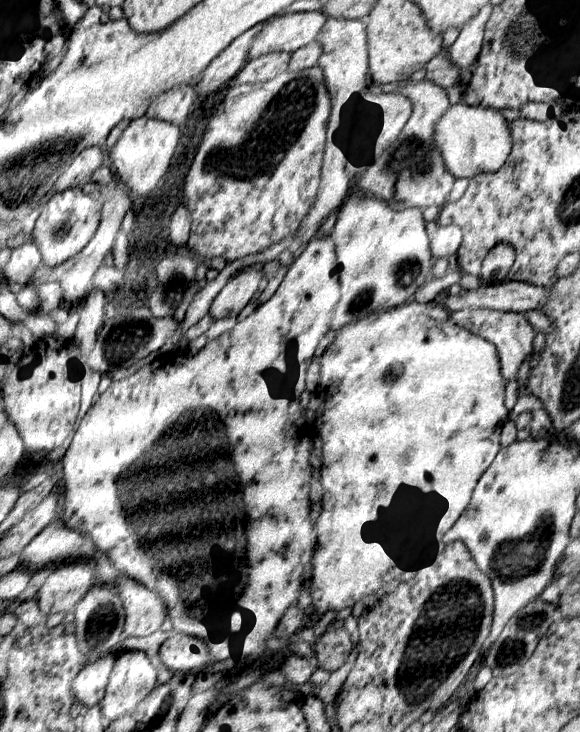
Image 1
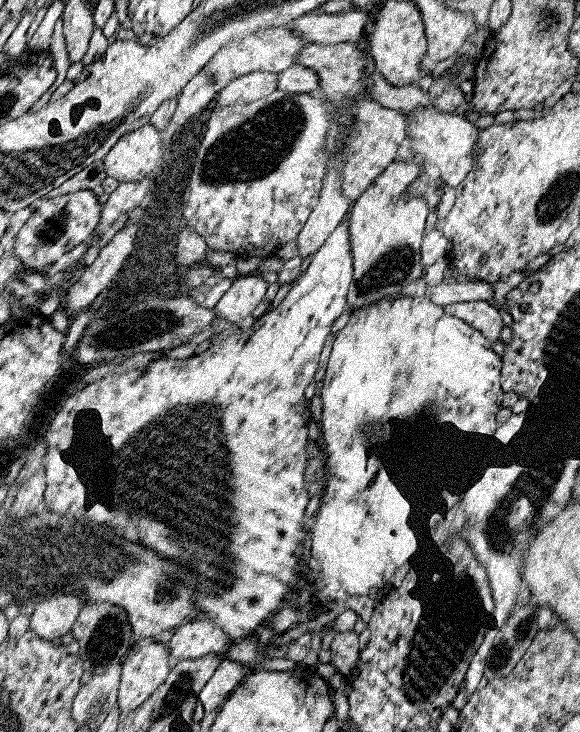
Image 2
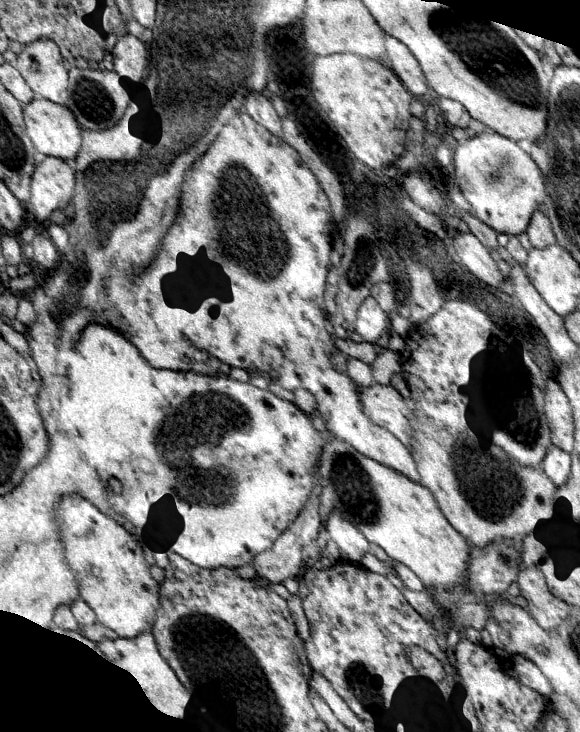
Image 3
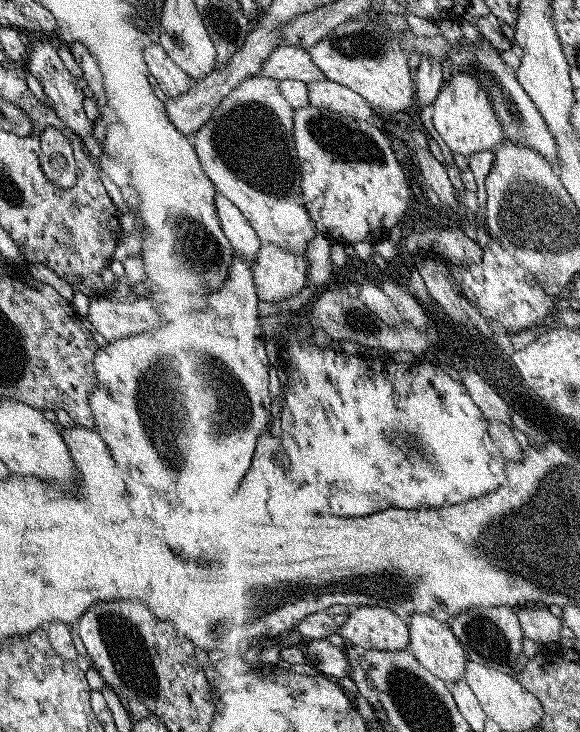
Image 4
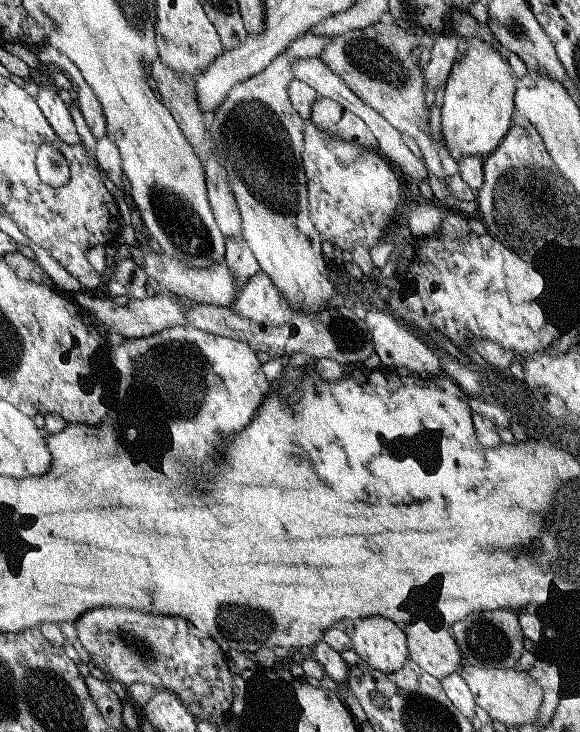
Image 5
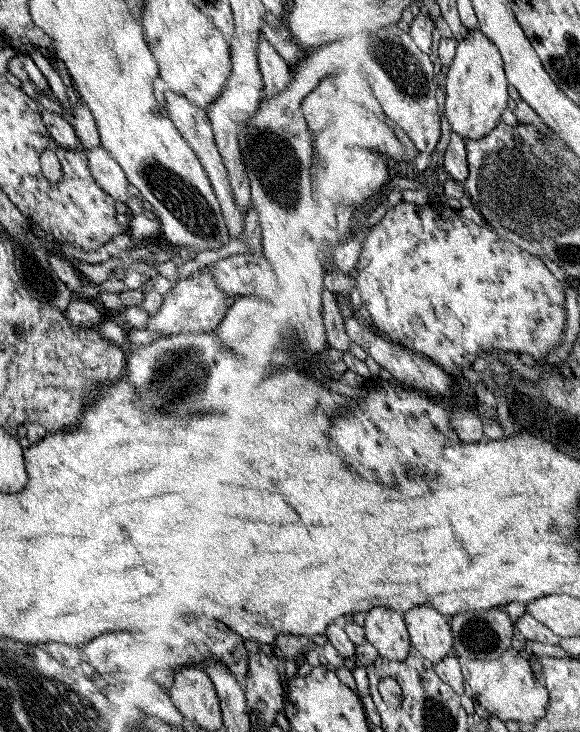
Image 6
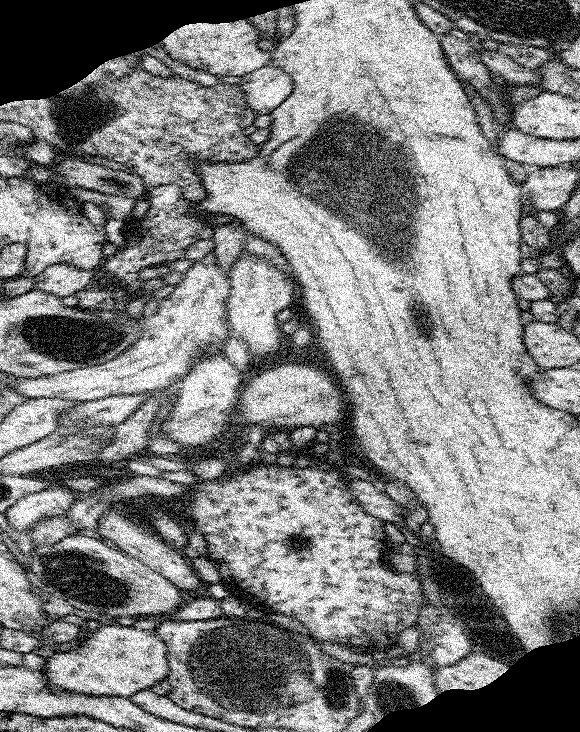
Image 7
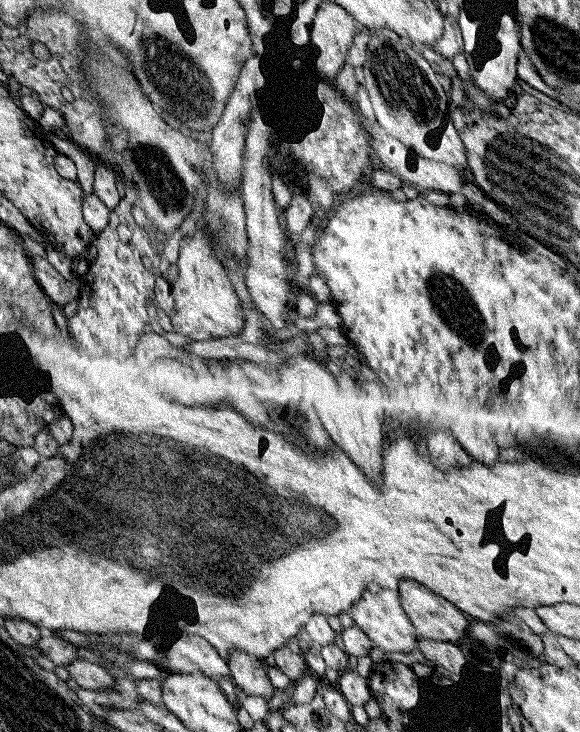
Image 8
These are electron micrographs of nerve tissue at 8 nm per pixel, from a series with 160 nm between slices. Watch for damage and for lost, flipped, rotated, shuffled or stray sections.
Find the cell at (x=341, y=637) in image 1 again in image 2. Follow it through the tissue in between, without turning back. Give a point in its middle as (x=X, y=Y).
(x=345, y=651)

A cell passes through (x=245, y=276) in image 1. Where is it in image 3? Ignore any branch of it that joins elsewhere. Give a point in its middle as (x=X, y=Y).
(x=371, y=322)

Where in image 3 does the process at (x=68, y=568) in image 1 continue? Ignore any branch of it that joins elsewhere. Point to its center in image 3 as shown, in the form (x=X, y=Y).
(x=130, y=58)

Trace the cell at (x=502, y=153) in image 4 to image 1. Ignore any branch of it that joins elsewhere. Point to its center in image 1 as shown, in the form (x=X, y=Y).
(x=65, y=223)

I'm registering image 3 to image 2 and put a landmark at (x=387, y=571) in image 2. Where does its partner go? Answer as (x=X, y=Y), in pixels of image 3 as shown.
(x=62, y=382)

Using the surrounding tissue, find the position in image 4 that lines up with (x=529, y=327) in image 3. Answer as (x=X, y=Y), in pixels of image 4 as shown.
(x=405, y=138)

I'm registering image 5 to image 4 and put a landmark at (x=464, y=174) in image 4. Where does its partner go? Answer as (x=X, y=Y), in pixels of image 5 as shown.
(x=464, y=184)

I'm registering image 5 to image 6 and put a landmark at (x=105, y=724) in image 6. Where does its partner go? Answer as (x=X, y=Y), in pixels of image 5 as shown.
(x=85, y=708)

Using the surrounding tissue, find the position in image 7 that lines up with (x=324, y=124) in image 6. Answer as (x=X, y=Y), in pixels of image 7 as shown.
(x=69, y=487)

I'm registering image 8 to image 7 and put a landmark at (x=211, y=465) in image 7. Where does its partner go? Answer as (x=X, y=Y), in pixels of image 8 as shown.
(x=317, y=262)

